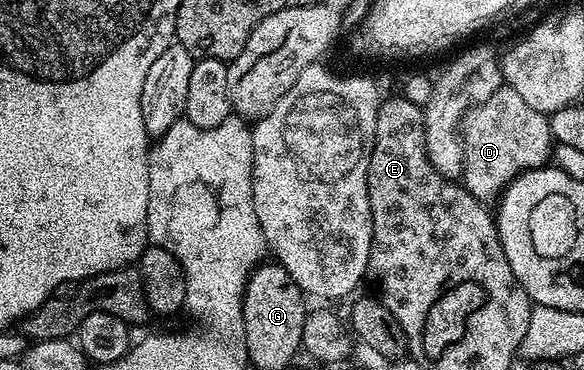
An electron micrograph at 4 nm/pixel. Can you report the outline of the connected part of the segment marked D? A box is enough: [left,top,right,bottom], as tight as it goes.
[461,87,555,203]

